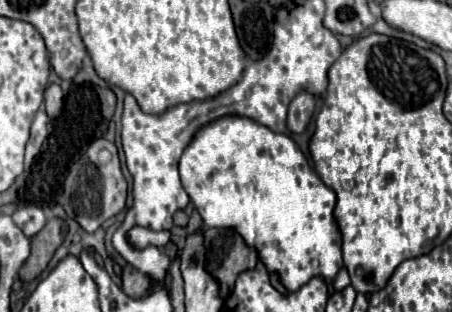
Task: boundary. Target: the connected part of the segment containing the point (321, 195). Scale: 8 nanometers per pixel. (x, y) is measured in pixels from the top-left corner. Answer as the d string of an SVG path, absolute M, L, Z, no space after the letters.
M224 116L196 132L180 158L180 178L190 202L196 206L206 228L234 228L242 232L242 240L258 252L268 274L278 274L288 292L296 292L314 276L332 284L342 264L342 234L334 220L334 190L322 184L320 176L310 168L306 156L288 134L272 132L270 128L242 116Z

